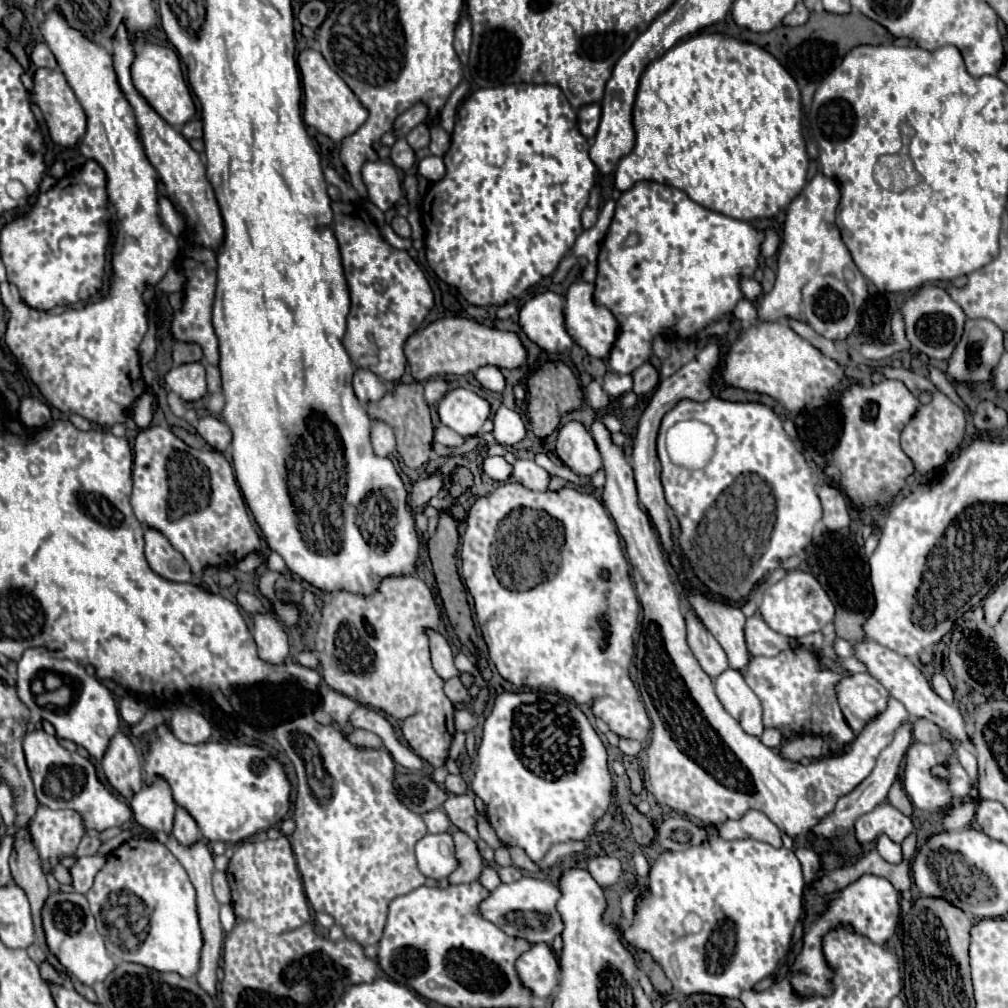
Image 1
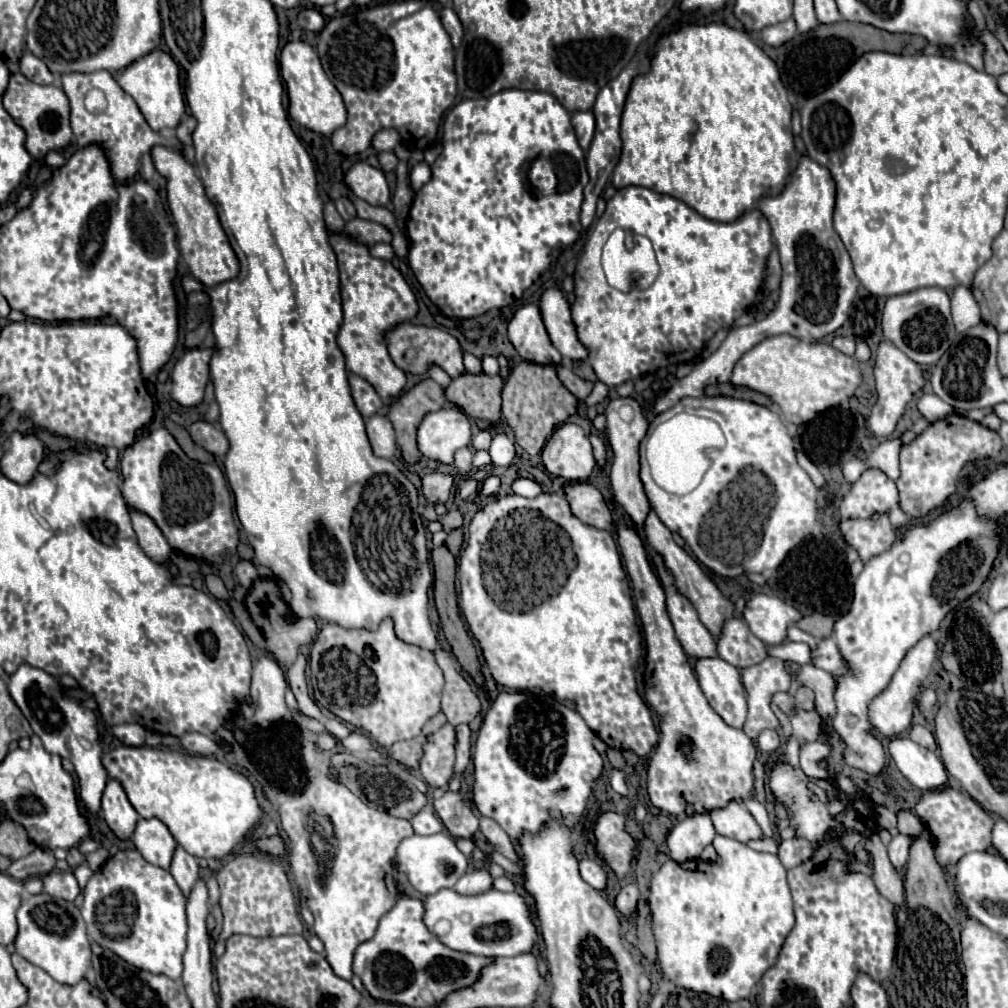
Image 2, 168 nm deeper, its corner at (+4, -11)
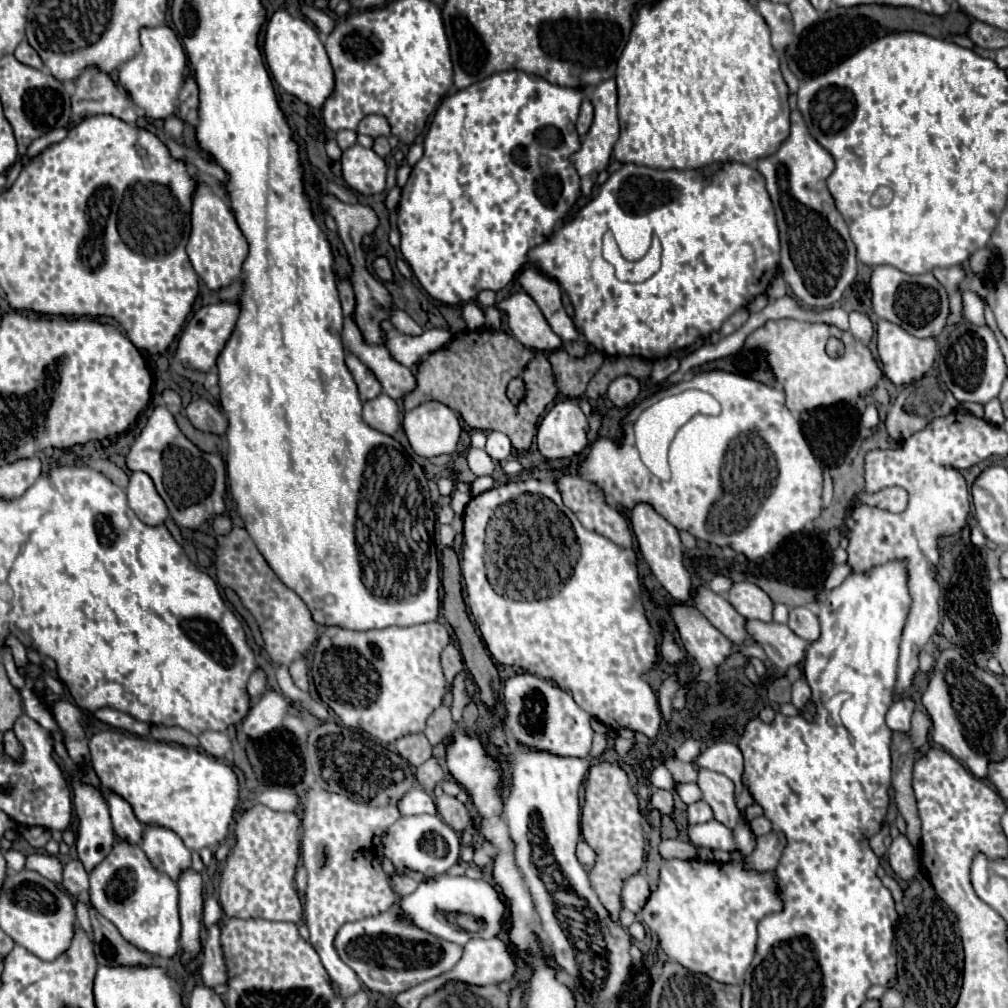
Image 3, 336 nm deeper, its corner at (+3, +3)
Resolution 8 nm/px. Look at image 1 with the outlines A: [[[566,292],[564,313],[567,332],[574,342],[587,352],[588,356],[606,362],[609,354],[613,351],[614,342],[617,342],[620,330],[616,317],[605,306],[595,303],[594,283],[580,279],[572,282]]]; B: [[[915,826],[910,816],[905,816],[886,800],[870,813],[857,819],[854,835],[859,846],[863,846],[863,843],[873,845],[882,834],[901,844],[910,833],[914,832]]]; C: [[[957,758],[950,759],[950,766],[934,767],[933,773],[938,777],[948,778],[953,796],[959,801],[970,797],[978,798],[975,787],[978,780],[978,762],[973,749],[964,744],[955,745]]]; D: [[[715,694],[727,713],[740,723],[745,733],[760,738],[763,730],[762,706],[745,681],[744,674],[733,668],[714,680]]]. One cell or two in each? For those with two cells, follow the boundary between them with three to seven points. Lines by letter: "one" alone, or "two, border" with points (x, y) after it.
A: one
B: one
C: two, border (957, 757), (960, 766), (971, 781), (972, 787), (969, 793), (971, 796)
D: one

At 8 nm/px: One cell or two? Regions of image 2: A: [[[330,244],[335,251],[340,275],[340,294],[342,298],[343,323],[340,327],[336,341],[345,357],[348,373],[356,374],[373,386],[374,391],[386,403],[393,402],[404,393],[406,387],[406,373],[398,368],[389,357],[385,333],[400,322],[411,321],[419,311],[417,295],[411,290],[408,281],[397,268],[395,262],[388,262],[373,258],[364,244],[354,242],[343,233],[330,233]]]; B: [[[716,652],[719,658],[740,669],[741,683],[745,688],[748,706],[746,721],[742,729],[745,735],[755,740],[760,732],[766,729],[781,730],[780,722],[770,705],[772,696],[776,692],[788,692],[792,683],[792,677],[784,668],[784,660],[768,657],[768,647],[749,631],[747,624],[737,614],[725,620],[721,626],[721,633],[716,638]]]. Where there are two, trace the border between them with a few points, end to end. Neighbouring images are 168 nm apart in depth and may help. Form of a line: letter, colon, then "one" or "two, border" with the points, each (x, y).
A: one
B: two, border (768, 657), (765, 657), (758, 663), (740, 669)

